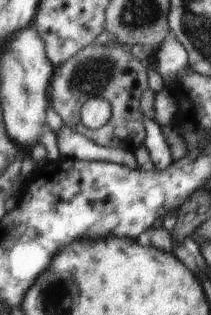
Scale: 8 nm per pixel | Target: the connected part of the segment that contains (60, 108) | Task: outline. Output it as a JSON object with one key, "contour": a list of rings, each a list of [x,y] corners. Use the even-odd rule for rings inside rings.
{"contour":[[[95,43],[83,49],[75,57],[71,57],[67,63],[56,67],[50,87],[50,104],[64,124],[83,133],[99,146],[117,147],[123,144],[128,149],[137,150],[145,137],[145,129],[139,113],[139,95],[143,95],[147,87],[145,79],[147,77],[145,77],[143,62],[135,59],[135,55],[128,47],[117,43],[115,47]],[[95,97],[109,98],[114,106],[110,123],[101,129],[93,130],[81,123],[81,109],[83,103]]]}

